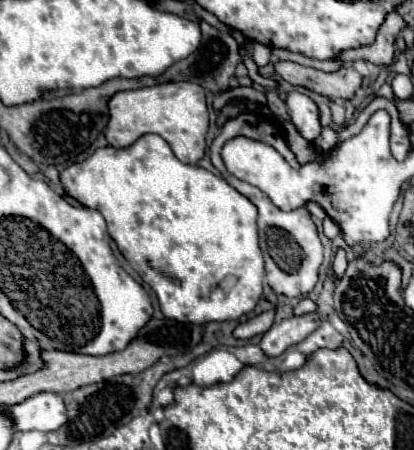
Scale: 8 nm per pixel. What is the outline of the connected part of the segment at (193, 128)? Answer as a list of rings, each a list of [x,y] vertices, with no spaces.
[[[164,82],[138,90],[116,92],[108,102],[110,120],[106,126],[106,140],[114,148],[126,148],[136,142],[142,134],[160,134],[172,148],[178,160],[196,164],[206,152],[208,132],[208,108],[202,86],[188,82]]]

